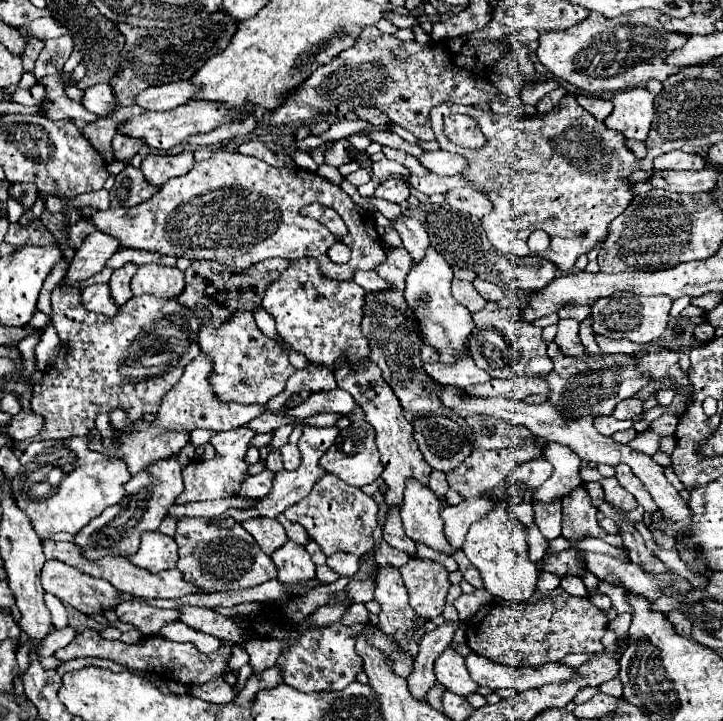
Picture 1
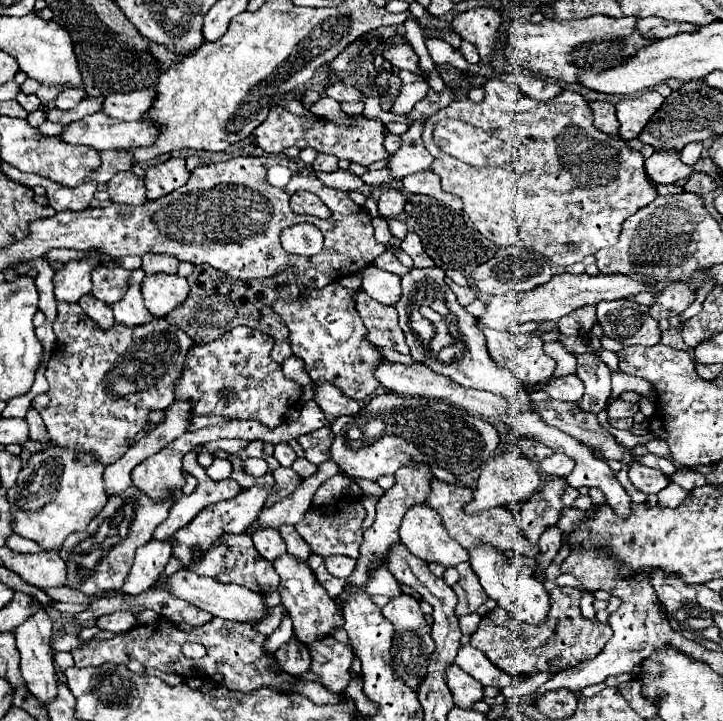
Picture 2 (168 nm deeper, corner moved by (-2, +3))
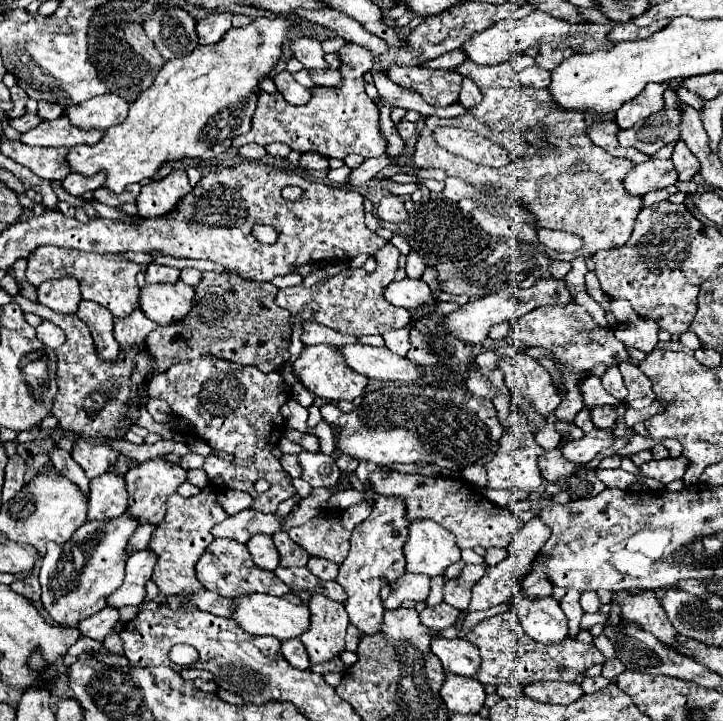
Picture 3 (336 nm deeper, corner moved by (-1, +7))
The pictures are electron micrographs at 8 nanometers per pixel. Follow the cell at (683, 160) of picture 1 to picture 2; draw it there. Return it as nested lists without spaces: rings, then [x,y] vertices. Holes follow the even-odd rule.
[[[673,149],[665,151],[655,151],[647,161],[645,161],[645,171],[649,179],[659,185],[659,183],[675,183],[677,179],[683,179],[693,173],[691,165],[685,165],[681,161],[681,153]]]

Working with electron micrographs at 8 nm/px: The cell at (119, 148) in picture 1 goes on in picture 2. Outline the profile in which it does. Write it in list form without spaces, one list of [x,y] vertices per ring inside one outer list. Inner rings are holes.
[[[113,149],[113,151],[103,151],[101,153],[103,165],[91,173],[91,181],[97,183],[107,183],[115,173],[119,171],[129,171],[131,169],[131,155],[129,149]]]

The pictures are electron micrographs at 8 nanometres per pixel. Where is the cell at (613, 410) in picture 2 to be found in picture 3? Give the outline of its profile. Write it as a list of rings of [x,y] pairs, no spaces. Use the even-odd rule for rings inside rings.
[[[592,407],[592,423],[598,429],[612,429],[616,423],[616,407]]]

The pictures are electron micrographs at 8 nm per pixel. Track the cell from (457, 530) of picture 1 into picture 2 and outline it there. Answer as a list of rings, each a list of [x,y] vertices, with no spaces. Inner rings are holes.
[[[511,447],[505,455],[495,457],[493,461],[489,461],[479,477],[477,489],[475,489],[475,497],[473,501],[469,501],[465,505],[465,513],[481,513],[493,507],[503,507],[509,505],[513,501],[527,501],[539,487],[541,483],[541,475],[537,471],[537,467],[515,447]]]

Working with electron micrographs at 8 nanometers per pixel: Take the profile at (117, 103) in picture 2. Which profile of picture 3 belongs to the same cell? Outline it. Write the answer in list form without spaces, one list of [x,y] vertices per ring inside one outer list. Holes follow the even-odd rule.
[[[110,93],[102,97],[94,97],[84,105],[72,105],[64,109],[64,115],[70,119],[70,125],[78,129],[108,129],[112,125],[120,125],[128,115],[128,103]]]

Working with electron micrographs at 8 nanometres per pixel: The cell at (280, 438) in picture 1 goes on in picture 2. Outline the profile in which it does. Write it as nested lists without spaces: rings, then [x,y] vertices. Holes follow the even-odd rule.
[[[279,443],[279,445],[275,445],[275,459],[283,465],[283,467],[291,467],[291,463],[295,461],[295,451],[287,445],[287,443]]]

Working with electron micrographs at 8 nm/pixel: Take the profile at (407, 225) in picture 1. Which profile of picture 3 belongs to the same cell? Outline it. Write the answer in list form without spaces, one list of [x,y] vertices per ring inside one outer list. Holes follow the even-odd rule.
[[[412,251],[412,253],[408,255],[408,261],[406,261],[406,277],[408,277],[408,279],[420,279],[424,267],[426,267],[424,259],[422,259],[416,251]]]

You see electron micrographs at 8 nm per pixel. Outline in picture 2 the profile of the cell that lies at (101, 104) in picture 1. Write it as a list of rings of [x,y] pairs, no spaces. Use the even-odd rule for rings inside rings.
[[[65,89],[63,93],[59,93],[59,97],[55,99],[55,103],[57,103],[59,109],[69,111],[69,109],[77,107],[81,103],[81,99],[85,99],[85,97],[87,97],[87,93],[81,91],[81,89]]]

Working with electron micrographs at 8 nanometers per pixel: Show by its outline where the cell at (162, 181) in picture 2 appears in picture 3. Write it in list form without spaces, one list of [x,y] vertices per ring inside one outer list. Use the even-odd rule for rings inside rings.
[[[172,171],[168,177],[160,179],[160,181],[152,181],[150,185],[142,187],[136,205],[138,205],[138,217],[142,219],[160,219],[166,213],[170,213],[170,209],[174,209],[174,205],[178,205],[178,201],[190,193],[190,185],[188,185],[188,177],[186,171]]]

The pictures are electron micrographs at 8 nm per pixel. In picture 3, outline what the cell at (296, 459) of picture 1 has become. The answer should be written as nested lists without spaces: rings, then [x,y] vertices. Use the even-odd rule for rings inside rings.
[[[302,451],[298,455],[300,465],[304,469],[302,479],[306,483],[310,483],[312,487],[326,487],[332,493],[338,493],[338,485],[340,485],[340,469],[336,465],[336,461],[330,455],[324,453],[308,453]]]

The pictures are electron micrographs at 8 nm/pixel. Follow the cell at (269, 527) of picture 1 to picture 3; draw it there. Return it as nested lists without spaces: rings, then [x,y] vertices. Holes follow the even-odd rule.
[[[254,535],[248,543],[246,543],[250,555],[252,555],[252,561],[254,565],[258,565],[260,569],[268,569],[268,571],[274,571],[280,563],[280,557],[278,557],[278,551],[272,543],[272,537],[270,535]]]

